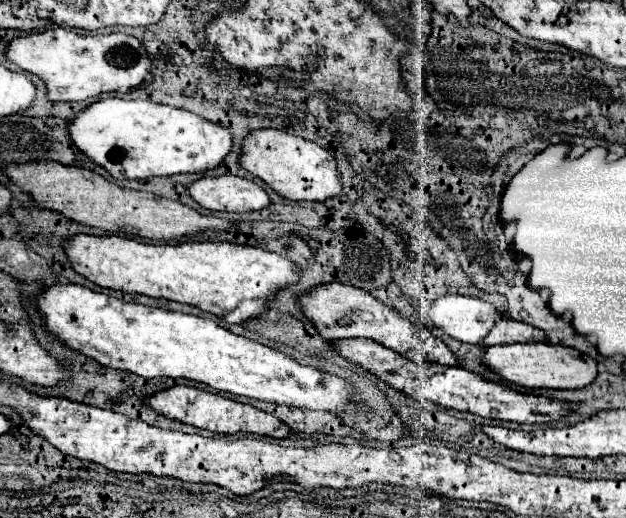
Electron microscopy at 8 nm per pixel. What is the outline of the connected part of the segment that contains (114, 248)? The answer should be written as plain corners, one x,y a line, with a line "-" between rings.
78,234
66,240
64,250
72,268
102,288
192,304
228,324
260,316
268,296
300,280
300,270
290,260
264,248
234,242
144,244
116,234

